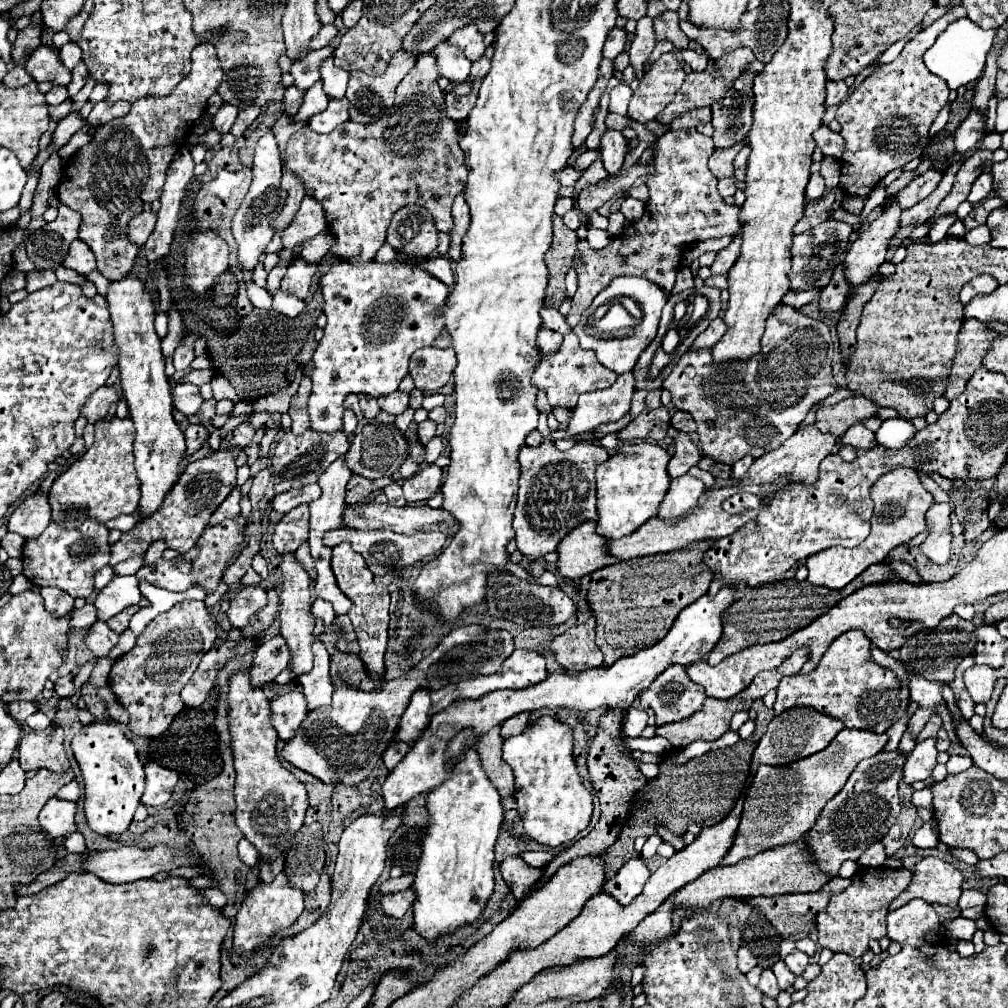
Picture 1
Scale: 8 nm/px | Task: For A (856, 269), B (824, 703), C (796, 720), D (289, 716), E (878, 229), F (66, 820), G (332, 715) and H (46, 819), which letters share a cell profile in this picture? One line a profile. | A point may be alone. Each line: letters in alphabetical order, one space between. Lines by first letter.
A E
B
C
D
F H
G

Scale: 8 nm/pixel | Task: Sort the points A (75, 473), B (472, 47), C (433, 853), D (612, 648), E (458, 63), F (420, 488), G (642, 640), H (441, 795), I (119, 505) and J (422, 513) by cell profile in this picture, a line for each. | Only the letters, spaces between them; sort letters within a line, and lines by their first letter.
A I
B
C H
D G
E
F
J

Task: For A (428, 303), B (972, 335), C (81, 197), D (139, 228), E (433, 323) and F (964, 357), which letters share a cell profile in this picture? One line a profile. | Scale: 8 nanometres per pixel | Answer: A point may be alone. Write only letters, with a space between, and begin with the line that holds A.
A E
B F
C
D

